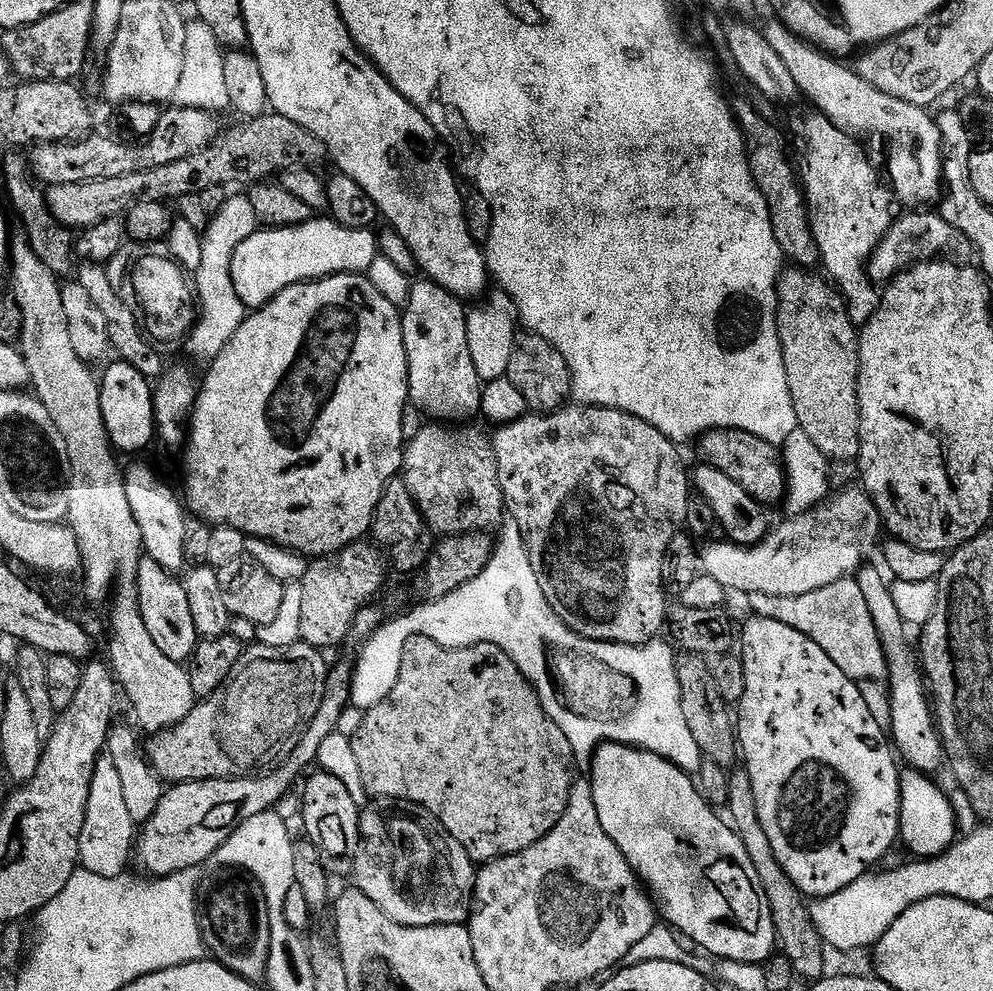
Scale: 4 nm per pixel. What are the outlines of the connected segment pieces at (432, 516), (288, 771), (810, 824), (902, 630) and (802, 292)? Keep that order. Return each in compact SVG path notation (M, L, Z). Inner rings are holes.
M443 422L425 423L421 433L407 441L402 479L413 502L424 515L424 521L433 533L441 537L459 536L465 532L488 532L496 523L499 525L505 519L504 491L498 478L492 441L487 435L484 437L482 433L475 432L472 426L449 426Z
M344 664L337 668L335 665L329 671L318 714L314 714L308 729L300 736L298 746L294 746L283 764L271 772L251 778L195 780L171 785L165 791L162 802L158 802L158 810L154 810L152 817L139 829L134 845L135 867L137 864L142 871L148 872L144 874L152 878L199 869L199 864L215 857L216 851L226 843L230 834L234 834L239 824L254 818L254 814L273 811L277 807L276 803L291 790L292 783L296 779L299 781L317 763L322 742L326 742L326 738L330 738L330 734L341 727L344 707L349 707L352 698L352 674L353 669Z
M753 615L752 621L744 628L744 661L746 688L738 705L738 748L742 753L743 767L748 769L750 782L754 786L754 802L758 806L758 818L778 862L786 870L788 877L799 886L800 891L808 898L833 896L838 890L850 886L859 876L875 869L887 852L894 848L900 835L900 773L897 753L886 735L885 729L874 722L866 698L862 698L860 684L850 679L806 634L786 626L769 616Z
M865 563L855 575L859 590L866 599L869 607L871 621L874 622L878 632L879 642L883 648L884 660L887 662L888 671L886 680L891 702L890 729L895 749L899 757L909 763L911 769L925 774L934 774L945 761L943 740L939 736L939 729L935 723L932 704L926 689L926 680L923 675L915 651L908 646L908 626L904 623L894 598L889 581L884 581L883 571L877 566Z
M792 266L781 271L776 282L778 294L776 321L788 371L788 385L794 402L794 414L799 431L807 434L810 442L814 442L814 446L818 446L818 450L822 450L822 454L827 456L829 461L855 461L860 455L860 403L858 402L860 337L857 325L850 322L844 297L823 275L820 277L815 276L816 274L815 271Z

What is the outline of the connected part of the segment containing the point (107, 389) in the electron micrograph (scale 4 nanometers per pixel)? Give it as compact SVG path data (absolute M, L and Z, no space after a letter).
M123 362L115 363L105 370L104 380L102 376L99 381L102 418L108 431L108 438L117 453L140 452L154 440L156 431L156 415L152 405L154 388L149 377L134 370L134 366Z

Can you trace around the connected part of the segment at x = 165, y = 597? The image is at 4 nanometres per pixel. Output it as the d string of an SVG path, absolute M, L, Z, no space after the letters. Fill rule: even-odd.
M144 556L138 566L136 585L138 586L138 602L142 610L142 622L146 622L146 630L150 630L150 638L158 645L158 650L166 654L174 662L184 664L191 661L198 643L198 635L194 626L193 615L190 614L189 599L183 583L167 572L154 558Z

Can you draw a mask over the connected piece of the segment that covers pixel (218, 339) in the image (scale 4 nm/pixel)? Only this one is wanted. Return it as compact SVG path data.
M229 202L222 206L209 219L207 228L203 229L202 262L194 273L194 292L198 297L198 319L187 337L188 352L196 360L211 362L219 354L226 342L234 338L238 326L242 326L246 315L246 309L242 298L234 290L234 278L232 277L232 263L234 262L234 250L250 238L250 234L258 231L258 225L254 218L254 210L246 202Z

